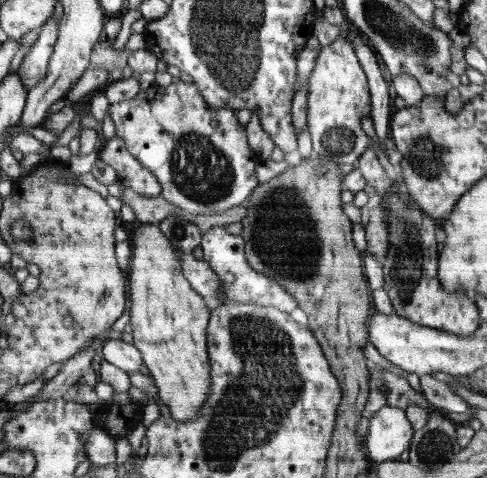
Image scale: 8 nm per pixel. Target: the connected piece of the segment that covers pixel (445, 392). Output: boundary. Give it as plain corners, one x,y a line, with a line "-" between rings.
421,375
420,388
422,393
432,404
432,408
438,411
466,412
469,404
458,394
454,393
445,382
437,380
432,375

